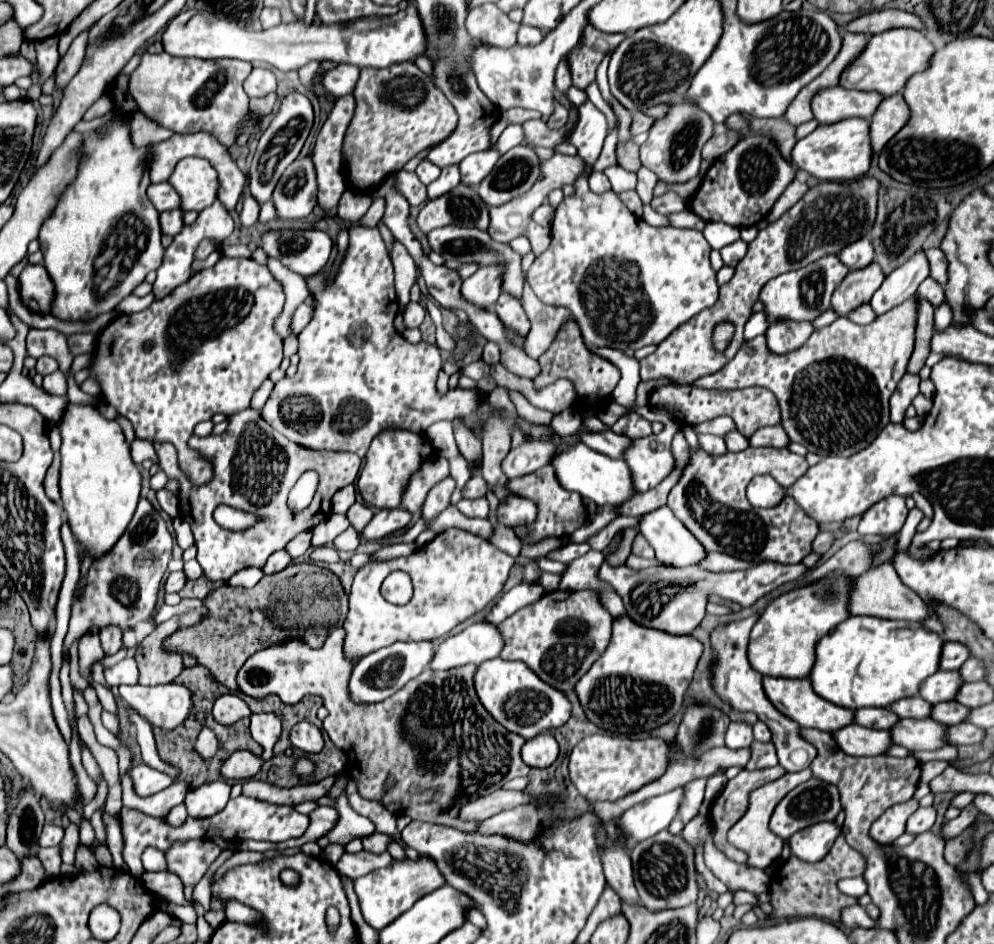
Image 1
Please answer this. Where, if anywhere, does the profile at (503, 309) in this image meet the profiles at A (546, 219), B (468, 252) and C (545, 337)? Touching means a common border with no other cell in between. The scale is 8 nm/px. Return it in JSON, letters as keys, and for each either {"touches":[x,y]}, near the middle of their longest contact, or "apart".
{"A":"apart","B":{"touches":[511,294]},"C":{"touches":[526,316]}}

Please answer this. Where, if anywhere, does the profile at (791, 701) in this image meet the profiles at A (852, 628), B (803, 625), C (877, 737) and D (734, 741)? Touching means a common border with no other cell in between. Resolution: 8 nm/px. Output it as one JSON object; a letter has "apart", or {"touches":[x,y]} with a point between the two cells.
{"A":{"touches":[827,699]},"B":{"touches":[786,677]},"C":{"touches":[843,727]},"D":"apart"}

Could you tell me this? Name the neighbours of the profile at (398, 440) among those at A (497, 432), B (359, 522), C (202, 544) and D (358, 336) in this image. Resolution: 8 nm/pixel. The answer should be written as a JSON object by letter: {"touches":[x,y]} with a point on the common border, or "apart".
{"A":"apart","B":{"touches":[366,504]},"C":{"touches":[358,471]},"D":{"touches":[389,430]}}

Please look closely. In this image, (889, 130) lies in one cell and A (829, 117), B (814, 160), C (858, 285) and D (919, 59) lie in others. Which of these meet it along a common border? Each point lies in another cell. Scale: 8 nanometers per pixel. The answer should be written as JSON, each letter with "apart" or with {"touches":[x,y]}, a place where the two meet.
{"A":{"touches":[876,109]},"B":{"touches":[869,135]},"C":"apart","D":{"touches":[893,94]}}

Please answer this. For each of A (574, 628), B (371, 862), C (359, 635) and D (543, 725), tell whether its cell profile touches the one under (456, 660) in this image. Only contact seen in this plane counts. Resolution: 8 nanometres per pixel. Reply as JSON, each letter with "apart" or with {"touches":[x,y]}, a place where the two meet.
{"A":{"touches":[503,639]},"B":"apart","C":{"touches":[479,610]},"D":{"touches":[487,660]}}

